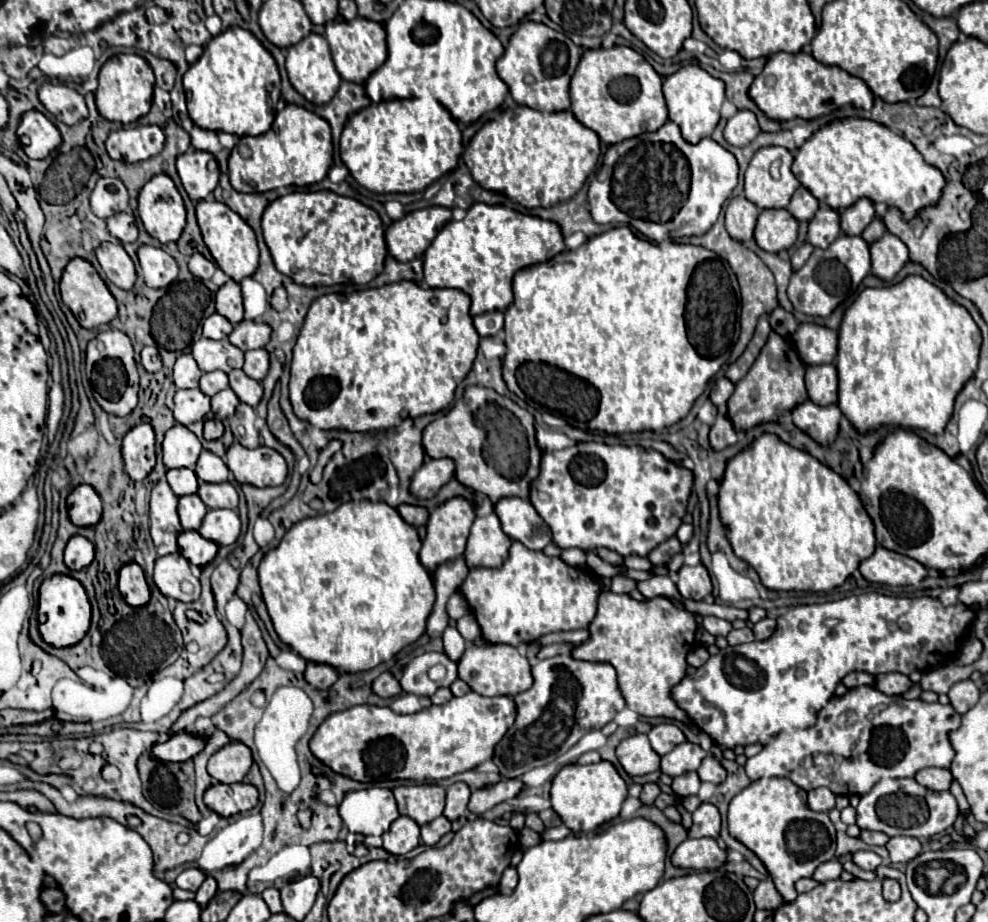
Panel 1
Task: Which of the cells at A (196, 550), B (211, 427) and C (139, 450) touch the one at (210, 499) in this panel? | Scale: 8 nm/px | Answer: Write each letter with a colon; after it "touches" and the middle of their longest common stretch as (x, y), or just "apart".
A: apart
B: apart
C: apart

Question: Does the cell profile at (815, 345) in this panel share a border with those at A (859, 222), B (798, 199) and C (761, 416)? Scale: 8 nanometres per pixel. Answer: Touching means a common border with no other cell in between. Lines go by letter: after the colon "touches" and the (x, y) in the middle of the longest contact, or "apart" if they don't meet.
A: apart
B: apart
C: touches (797, 353)

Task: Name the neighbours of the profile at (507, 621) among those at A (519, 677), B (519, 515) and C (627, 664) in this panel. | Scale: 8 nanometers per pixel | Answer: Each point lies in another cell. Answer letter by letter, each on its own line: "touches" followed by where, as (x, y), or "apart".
A: touches (506, 643)
B: touches (525, 545)
C: touches (595, 610)

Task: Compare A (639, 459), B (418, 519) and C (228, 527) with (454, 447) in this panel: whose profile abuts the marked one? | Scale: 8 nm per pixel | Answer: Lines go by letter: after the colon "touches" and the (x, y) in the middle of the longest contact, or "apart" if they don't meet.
A: touches (537, 476)
B: apart
C: apart

